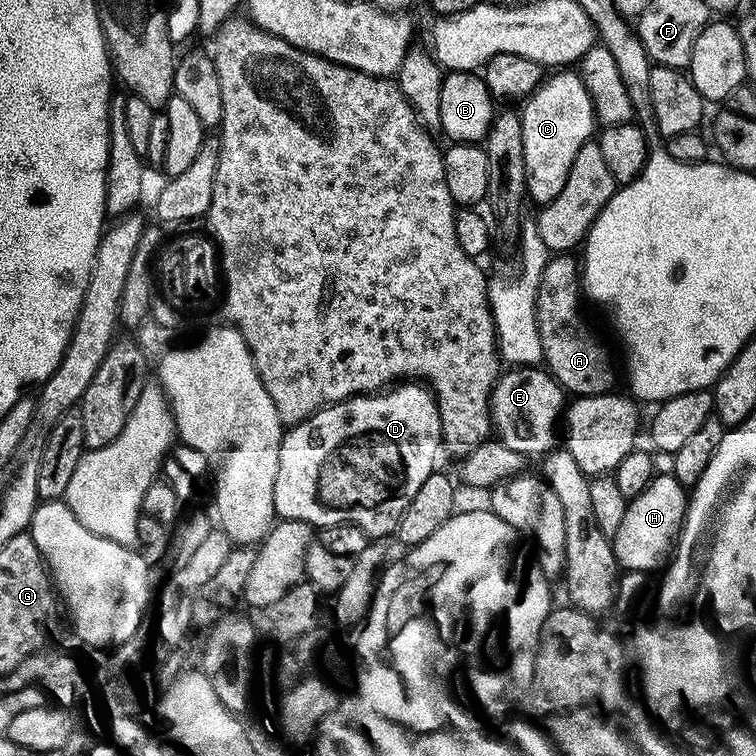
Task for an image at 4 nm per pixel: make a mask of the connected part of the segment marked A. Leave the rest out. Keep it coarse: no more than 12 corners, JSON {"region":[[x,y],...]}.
{"region":[[553,255],[536,295],[542,364],[565,393],[613,387],[580,317],[577,257]]}

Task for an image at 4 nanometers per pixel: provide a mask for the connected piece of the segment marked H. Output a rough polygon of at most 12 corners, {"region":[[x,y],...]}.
{"region":[[670,474],[628,502],[614,538],[629,572],[674,555],[689,493]]}

